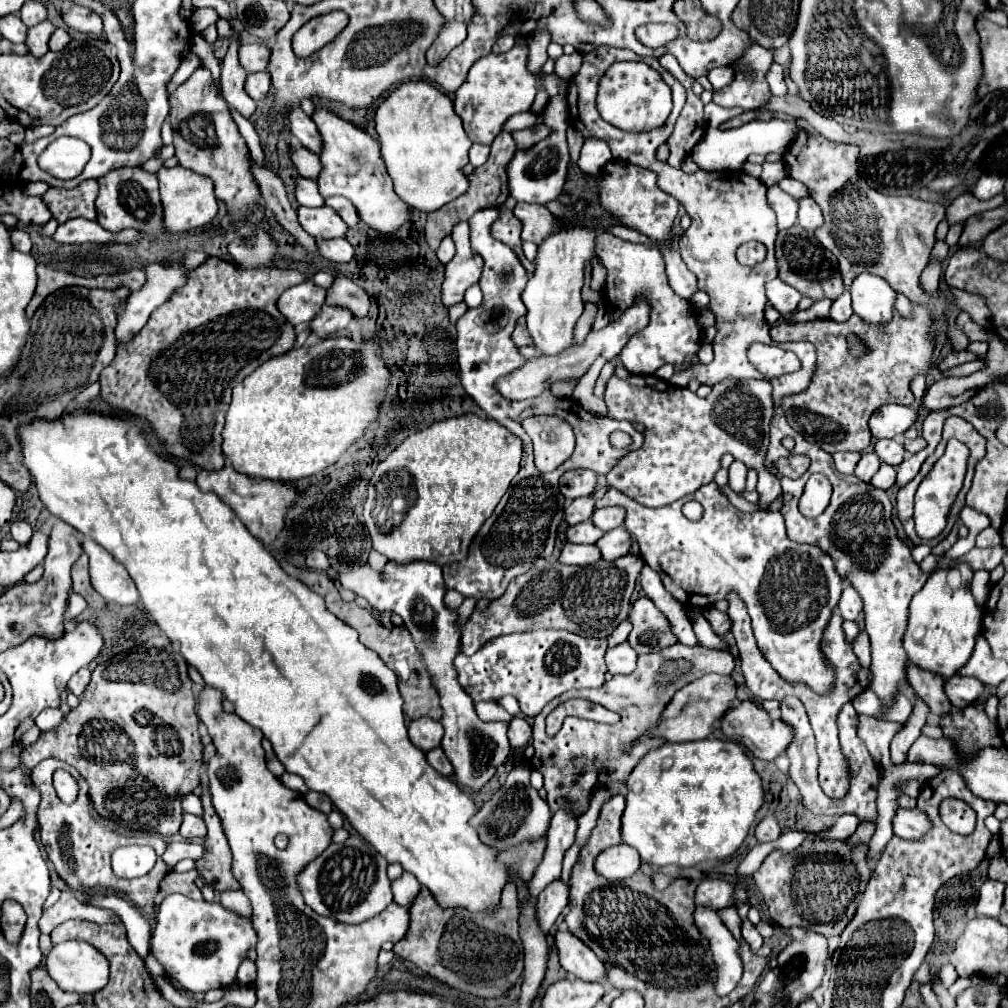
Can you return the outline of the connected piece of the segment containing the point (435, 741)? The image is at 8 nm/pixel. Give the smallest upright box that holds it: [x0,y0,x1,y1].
[409,717,443,751]

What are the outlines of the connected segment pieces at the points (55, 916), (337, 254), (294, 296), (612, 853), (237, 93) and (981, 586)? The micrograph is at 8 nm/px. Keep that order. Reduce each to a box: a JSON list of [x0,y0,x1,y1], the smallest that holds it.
[[39,891,123,933],[317,239,355,263],[277,281,325,325],[597,845,641,879],[221,37,255,117],[971,571,989,605]]

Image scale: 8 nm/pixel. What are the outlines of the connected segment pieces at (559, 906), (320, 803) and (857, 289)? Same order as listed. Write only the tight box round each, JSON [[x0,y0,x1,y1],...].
[[537,879,569,933],[303,791,333,815],[851,273,895,323]]

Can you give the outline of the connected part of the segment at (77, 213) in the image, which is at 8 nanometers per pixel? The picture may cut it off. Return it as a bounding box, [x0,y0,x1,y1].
[41,179,99,224]

